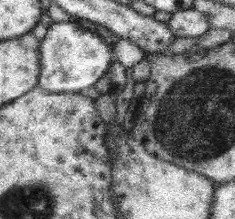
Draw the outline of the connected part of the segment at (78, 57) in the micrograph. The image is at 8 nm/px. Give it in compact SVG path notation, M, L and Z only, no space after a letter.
M53 22L39 45L40 75L38 87L50 93L85 92L114 62L112 46L90 31L89 25L75 22Z

